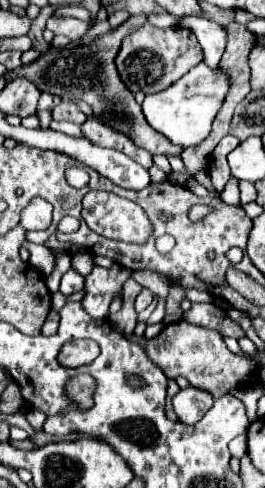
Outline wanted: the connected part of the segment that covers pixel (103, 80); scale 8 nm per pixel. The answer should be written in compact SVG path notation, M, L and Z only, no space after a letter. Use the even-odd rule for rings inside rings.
M130 16L124 24L120 24L118 28L114 28L112 32L96 38L96 42L88 44L88 46L76 46L76 48L58 48L58 50L50 50L44 56L40 56L36 62L32 62L30 66L18 68L16 76L26 76L30 78L42 92L52 92L62 96L62 92L68 92L68 96L80 98L86 104L92 106L94 110L94 118L100 120L102 124L126 134L138 148L148 150L150 154L164 154L164 156L180 156L182 150L180 146L168 142L162 134L158 134L156 130L152 130L142 114L140 104L134 100L134 94L124 86L124 82L120 80L120 74L116 70L116 54L120 50L120 42L124 40L124 36L132 30L136 30L138 26L142 26L146 22L146 16Z

